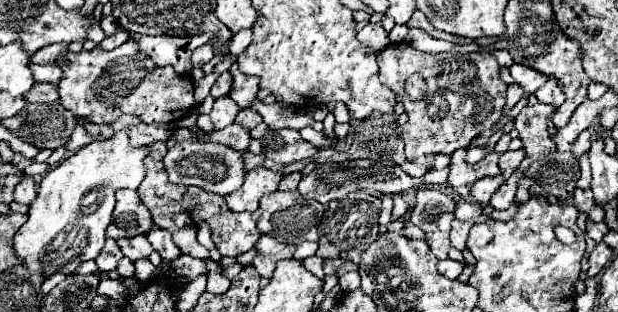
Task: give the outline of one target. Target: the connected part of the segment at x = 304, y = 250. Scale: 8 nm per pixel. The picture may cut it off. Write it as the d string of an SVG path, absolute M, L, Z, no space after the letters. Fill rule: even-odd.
M300 243L298 247L296 247L296 253L294 253L294 259L306 259L306 257L312 257L312 255L316 255L316 249L318 249L318 243Z

